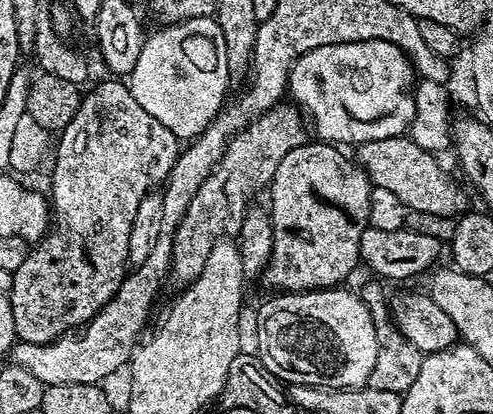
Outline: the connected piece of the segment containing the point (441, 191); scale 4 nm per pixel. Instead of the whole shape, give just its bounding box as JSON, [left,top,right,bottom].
[355,135,466,219]

